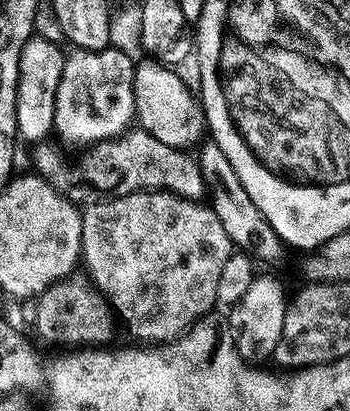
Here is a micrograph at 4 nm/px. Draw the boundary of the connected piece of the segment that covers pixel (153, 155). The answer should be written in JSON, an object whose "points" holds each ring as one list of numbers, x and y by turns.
{"points":[[139,126,121,133,115,139,97,141,85,151,88,153,84,160,77,164,67,164,63,154,54,145,44,143,48,142,40,142,33,147,37,147,32,152,35,171,73,202,146,191,173,192,176,196,199,201,206,192,202,170,195,155,174,146,166,146,166,142,158,142,158,138]]}

